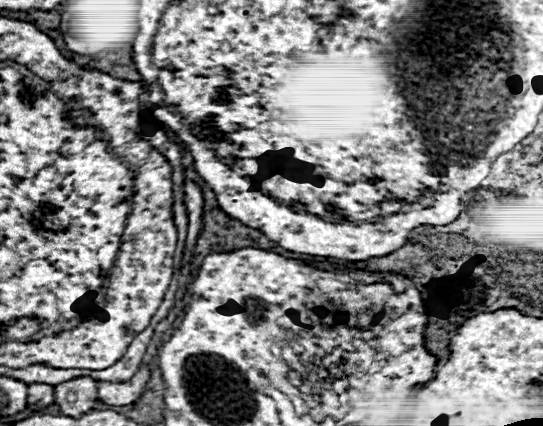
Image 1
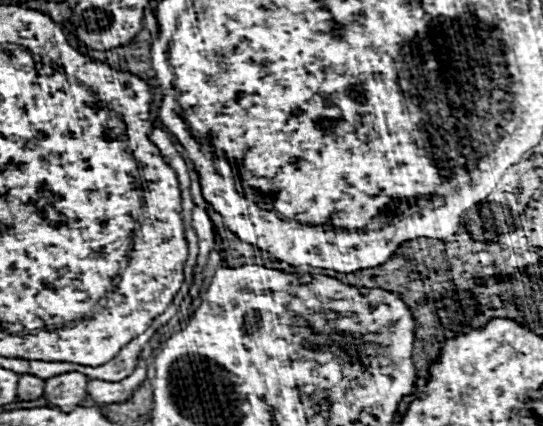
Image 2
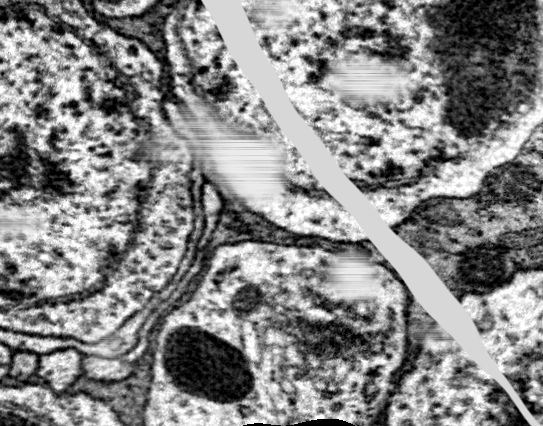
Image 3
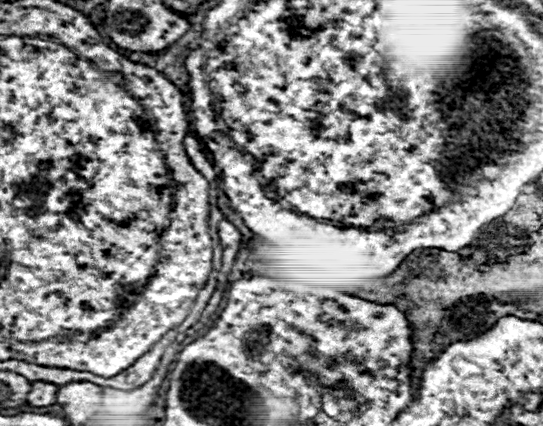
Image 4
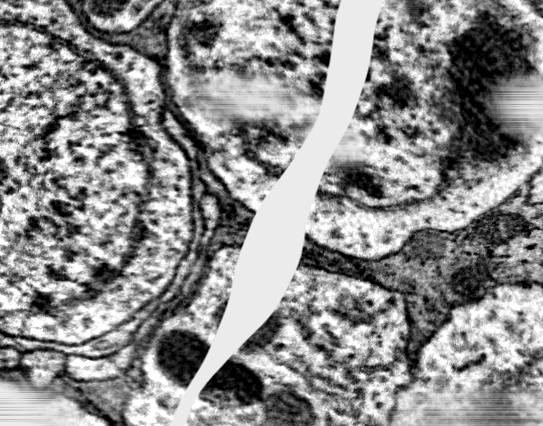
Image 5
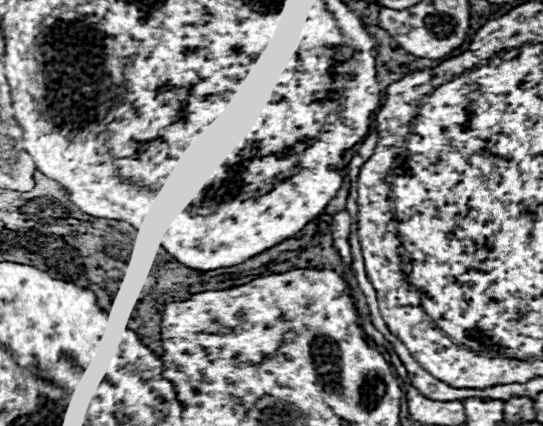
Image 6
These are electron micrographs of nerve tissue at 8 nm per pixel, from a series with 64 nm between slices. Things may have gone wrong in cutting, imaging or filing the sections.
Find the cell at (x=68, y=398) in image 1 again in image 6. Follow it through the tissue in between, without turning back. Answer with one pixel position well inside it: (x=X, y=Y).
(x=485, y=419)

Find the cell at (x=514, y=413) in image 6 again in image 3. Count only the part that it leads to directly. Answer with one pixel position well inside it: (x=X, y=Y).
(x=23, y=366)

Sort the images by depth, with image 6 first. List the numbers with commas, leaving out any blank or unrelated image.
6, 5, 4, 3, 2, 1

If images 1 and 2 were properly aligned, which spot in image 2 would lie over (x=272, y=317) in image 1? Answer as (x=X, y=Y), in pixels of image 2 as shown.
(x=269, y=325)

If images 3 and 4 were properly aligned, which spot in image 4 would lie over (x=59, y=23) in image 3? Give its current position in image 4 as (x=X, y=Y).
(x=72, y=58)

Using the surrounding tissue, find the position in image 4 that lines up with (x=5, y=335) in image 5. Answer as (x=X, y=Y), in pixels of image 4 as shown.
(x=41, y=370)

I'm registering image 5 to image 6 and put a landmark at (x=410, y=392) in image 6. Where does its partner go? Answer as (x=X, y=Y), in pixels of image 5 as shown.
(x=132, y=352)

